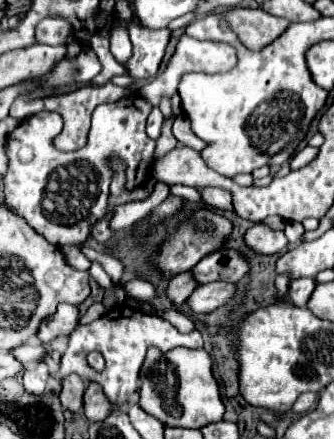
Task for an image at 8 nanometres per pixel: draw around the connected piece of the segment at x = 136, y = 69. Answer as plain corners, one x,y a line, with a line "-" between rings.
133,23
129,27
129,33
133,43
133,57
123,65
127,69
127,75
133,79
153,77
163,59
171,31
169,29
151,31

